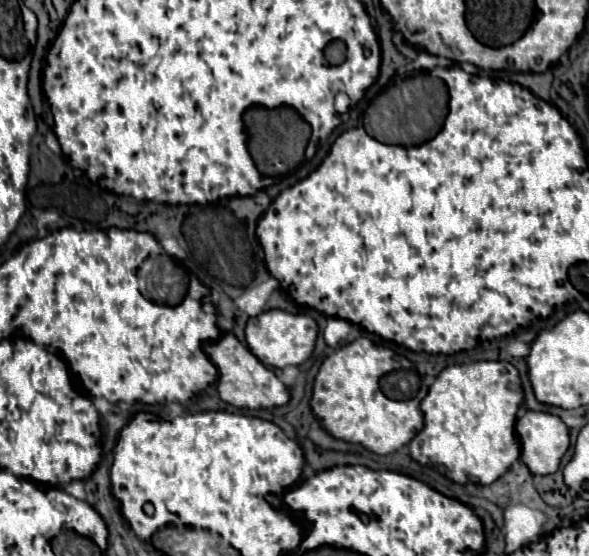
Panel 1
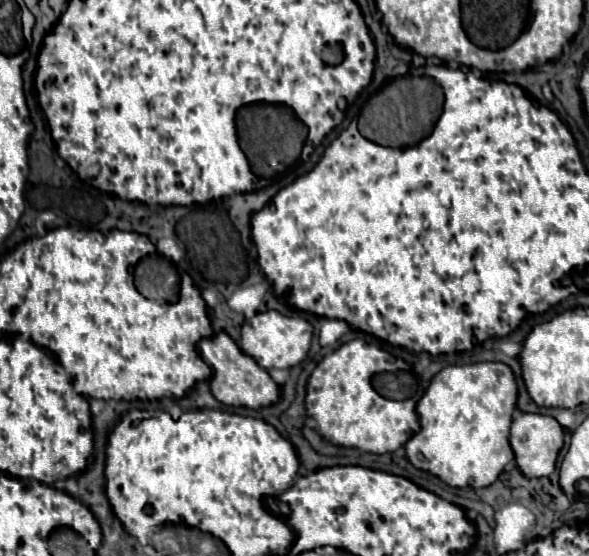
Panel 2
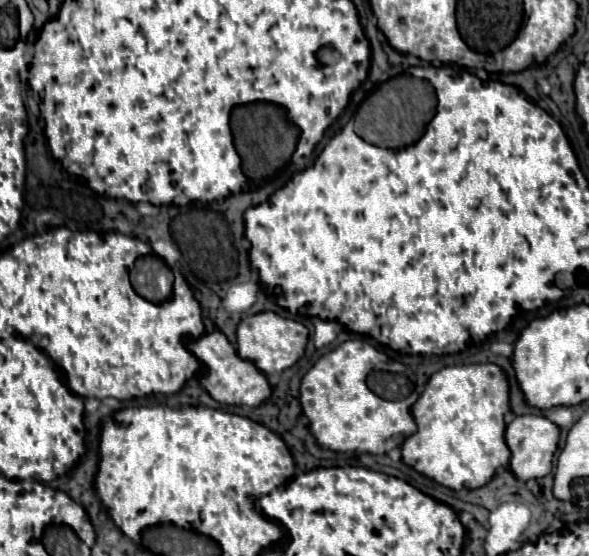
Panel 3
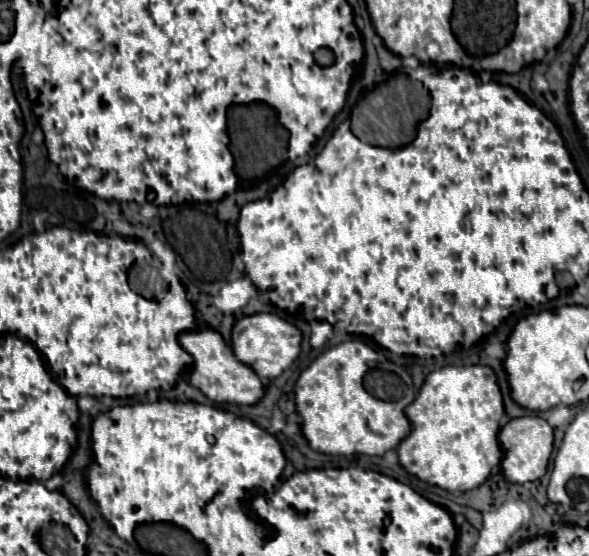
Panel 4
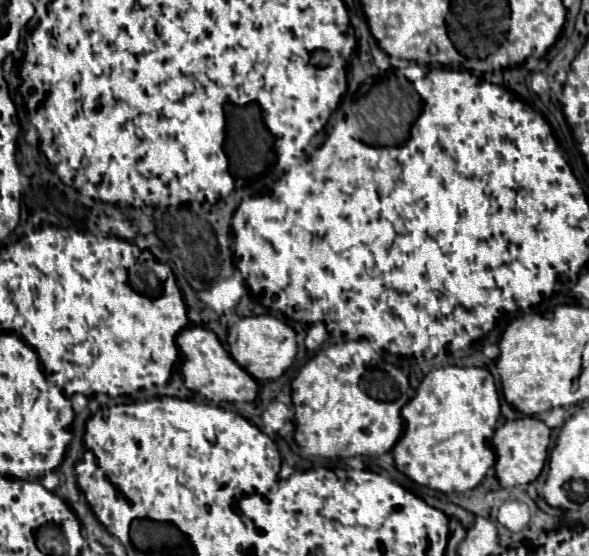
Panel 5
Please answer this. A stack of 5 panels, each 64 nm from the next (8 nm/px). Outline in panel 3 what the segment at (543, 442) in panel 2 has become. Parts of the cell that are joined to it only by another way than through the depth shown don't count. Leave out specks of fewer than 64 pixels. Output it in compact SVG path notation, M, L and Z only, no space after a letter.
M516 416L508 426L506 426L506 444L512 450L510 458L510 468L520 480L530 480L530 478L542 478L552 472L552 458L558 450L558 440L560 440L560 428L550 422L544 416Z

